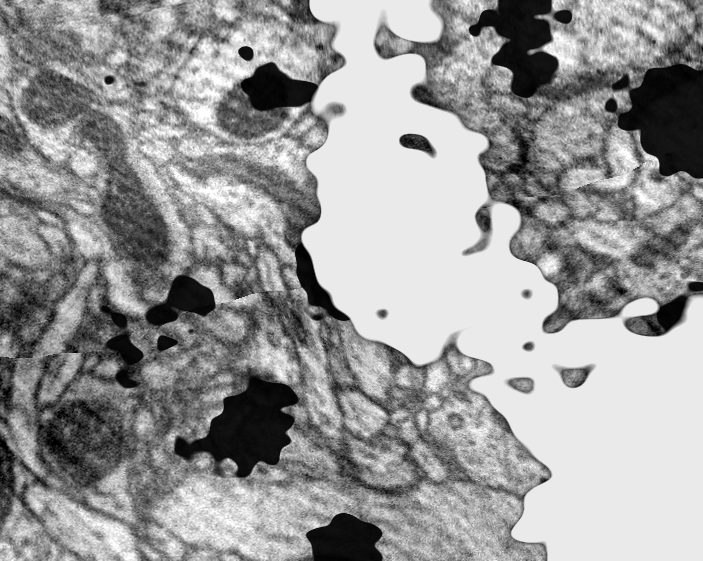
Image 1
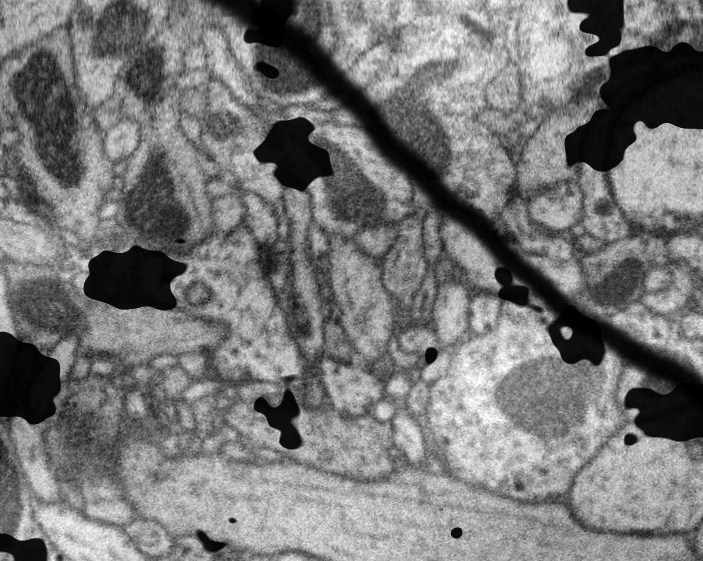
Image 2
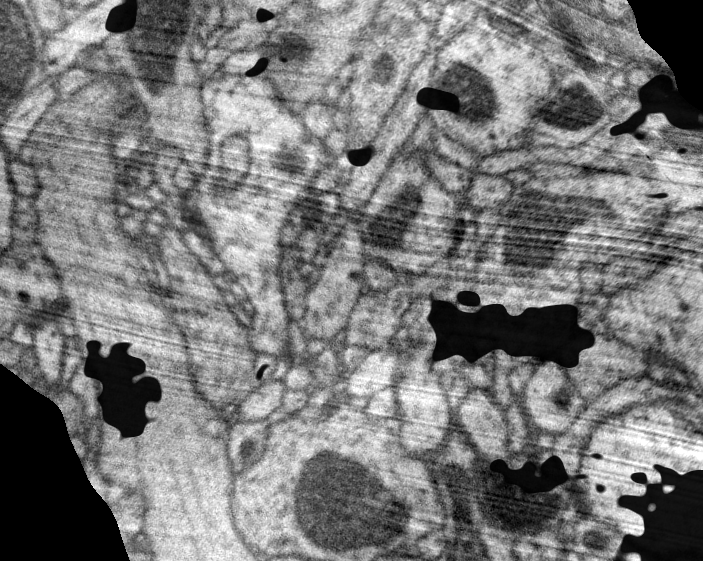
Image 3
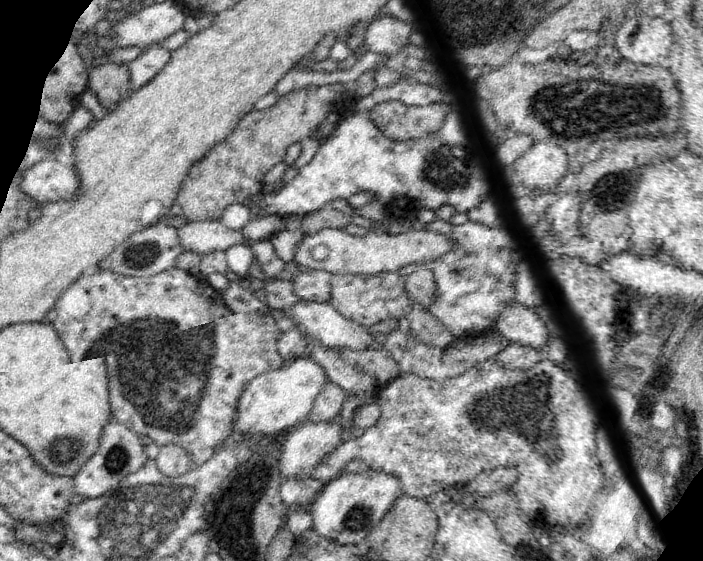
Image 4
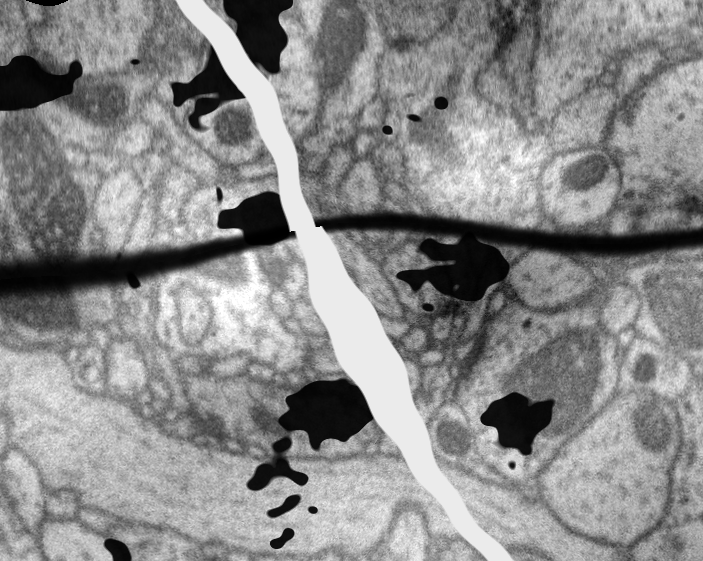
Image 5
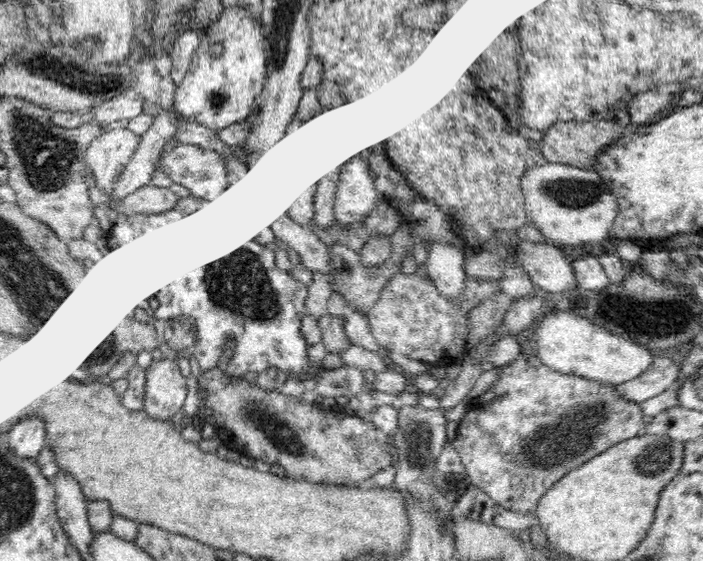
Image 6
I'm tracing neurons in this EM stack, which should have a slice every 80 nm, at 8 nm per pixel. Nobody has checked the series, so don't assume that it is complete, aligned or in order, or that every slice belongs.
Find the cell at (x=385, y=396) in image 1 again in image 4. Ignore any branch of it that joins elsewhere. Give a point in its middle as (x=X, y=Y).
(x=365, y=256)

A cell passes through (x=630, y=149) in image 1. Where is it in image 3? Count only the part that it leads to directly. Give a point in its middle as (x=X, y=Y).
(x=568, y=448)

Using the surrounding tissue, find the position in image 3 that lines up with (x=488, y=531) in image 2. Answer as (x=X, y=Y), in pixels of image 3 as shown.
(x=200, y=524)

